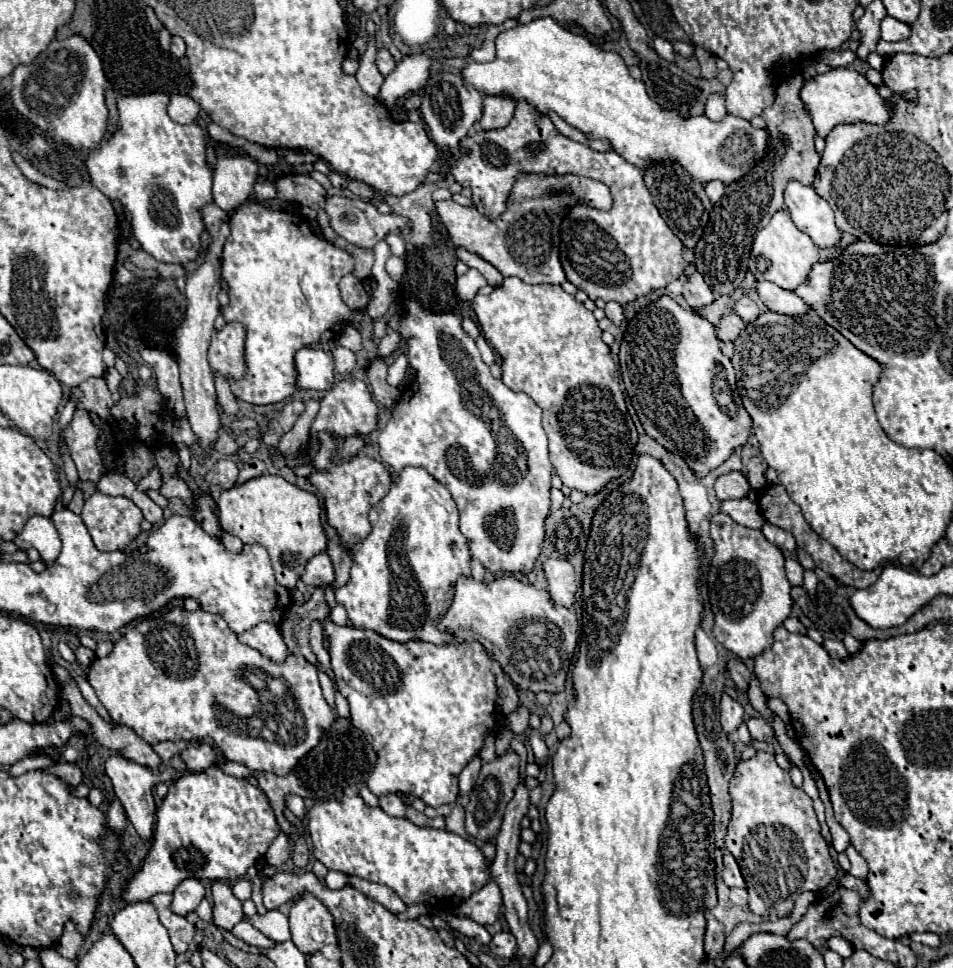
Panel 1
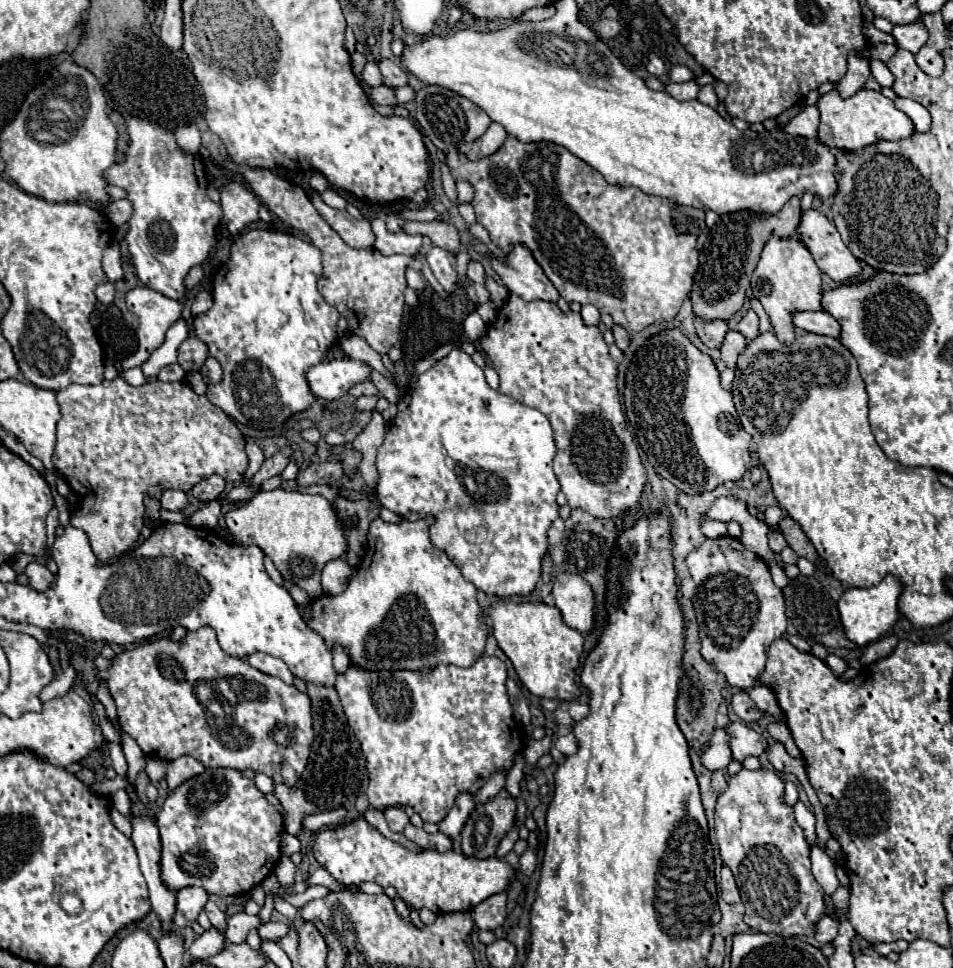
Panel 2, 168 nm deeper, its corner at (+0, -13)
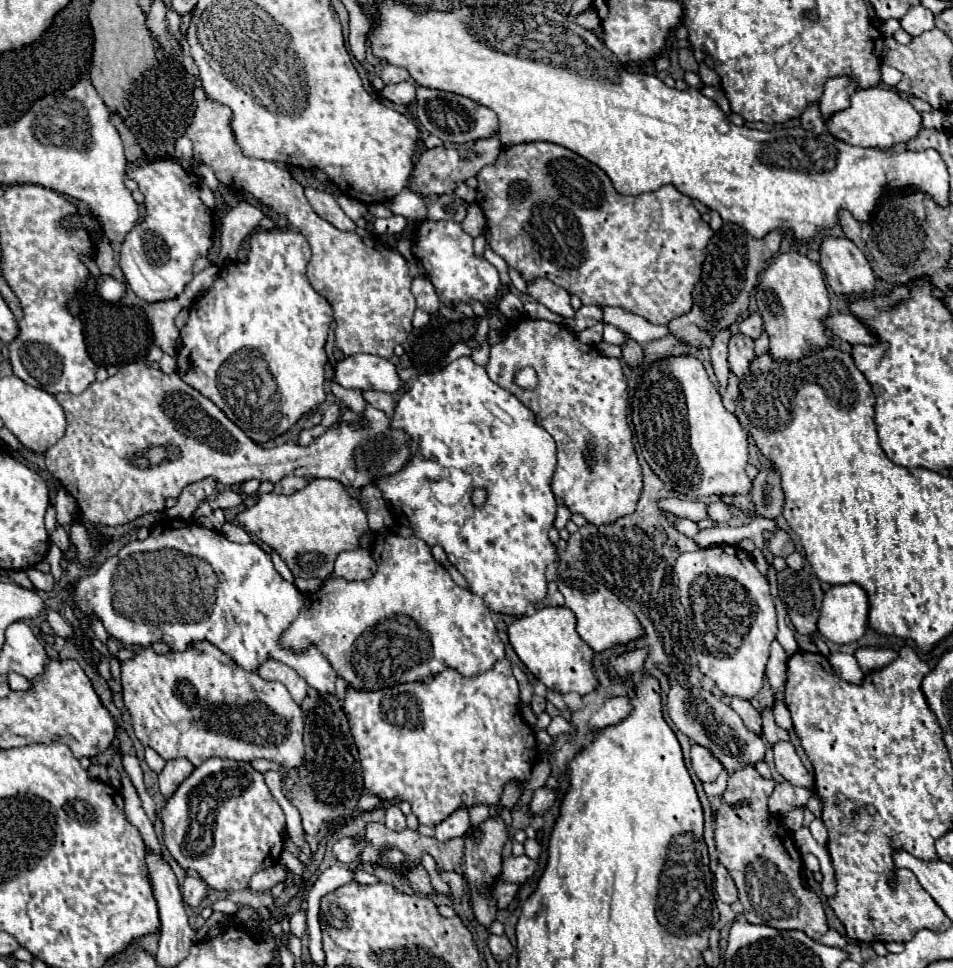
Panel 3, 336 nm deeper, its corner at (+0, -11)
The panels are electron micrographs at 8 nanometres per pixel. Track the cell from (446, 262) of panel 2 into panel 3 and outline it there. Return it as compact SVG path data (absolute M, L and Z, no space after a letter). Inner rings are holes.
M422 221L416 235L416 259L422 263L426 277L432 281L438 299L444 307L454 309L456 301L490 305L500 291L500 277L494 265L484 257L478 257L472 249L472 237L456 221Z

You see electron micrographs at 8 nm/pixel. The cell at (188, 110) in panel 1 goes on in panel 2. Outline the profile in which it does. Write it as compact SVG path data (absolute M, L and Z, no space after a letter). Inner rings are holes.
M182 125L182 127L176 127L174 131L174 137L178 141L178 145L188 151L188 153L198 153L200 149L200 129L196 125Z

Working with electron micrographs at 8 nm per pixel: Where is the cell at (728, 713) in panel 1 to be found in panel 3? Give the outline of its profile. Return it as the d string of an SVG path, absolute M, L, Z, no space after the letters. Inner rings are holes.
M692 745L690 751L690 761L692 761L692 769L698 775L698 779L702 783L706 781L714 781L718 777L718 773L722 771L722 765L718 759L712 757L712 753L700 745Z

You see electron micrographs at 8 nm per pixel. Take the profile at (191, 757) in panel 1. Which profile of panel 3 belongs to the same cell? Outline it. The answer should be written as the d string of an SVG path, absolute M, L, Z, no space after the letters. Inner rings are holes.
M172 759L166 763L166 767L158 773L158 783L160 783L160 793L164 799L170 799L178 785L194 771L194 765L188 763L188 759Z

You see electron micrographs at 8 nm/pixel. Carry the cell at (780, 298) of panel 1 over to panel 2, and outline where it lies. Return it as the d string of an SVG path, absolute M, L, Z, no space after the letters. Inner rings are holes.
M804 311L804 313L796 313L796 317L792 317L792 323L796 325L796 329L810 331L810 333L830 335L834 339L838 339L838 335L840 335L838 321L832 315L824 313L824 311Z

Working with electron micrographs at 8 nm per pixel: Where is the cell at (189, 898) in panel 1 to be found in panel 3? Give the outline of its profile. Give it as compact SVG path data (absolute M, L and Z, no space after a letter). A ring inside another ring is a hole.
M186 877L184 881L184 887L182 887L182 897L184 897L184 903L192 905L192 907L198 907L200 901L206 897L206 883L200 879L200 877Z

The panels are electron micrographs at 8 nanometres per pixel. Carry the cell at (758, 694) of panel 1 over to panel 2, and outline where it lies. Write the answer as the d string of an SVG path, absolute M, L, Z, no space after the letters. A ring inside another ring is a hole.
M768 723L766 725L766 731L770 733L770 737L774 739L774 741L780 741L786 749L788 749L788 753L792 755L792 757L800 757L800 751L798 751L798 747L794 745L794 739L792 739L792 735L790 735L790 729L784 725L784 723Z

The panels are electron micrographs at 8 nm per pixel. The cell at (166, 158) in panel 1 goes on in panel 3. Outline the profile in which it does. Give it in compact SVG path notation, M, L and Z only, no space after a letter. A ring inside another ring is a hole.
M156 161L148 163L136 169L128 169L126 175L134 179L144 193L146 201L146 211L148 215L140 223L144 231L130 231L122 243L120 249L120 269L126 277L126 283L134 291L134 295L146 303L156 303L156 301L166 301L178 297L186 283L192 281L192 265L198 257L206 255L208 249L212 247L212 211L200 201L198 197L198 179L190 173L186 173L178 163L174 161Z

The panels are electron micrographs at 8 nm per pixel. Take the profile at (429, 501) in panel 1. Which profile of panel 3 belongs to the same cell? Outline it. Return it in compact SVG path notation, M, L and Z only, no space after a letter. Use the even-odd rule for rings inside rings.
M383 531L376 535L370 551L378 565L378 573L366 581L346 581L340 577L326 579L316 593L306 597L298 617L288 631L280 635L280 645L284 649L302 653L308 647L316 647L334 667L338 677L342 677L348 687L360 691L378 691L380 687L394 687L396 683L414 683L434 677L448 667L464 677L472 677L488 671L504 657L504 643L496 635L490 609L478 595L452 581L450 573L434 561L430 547L422 539L404 538Z

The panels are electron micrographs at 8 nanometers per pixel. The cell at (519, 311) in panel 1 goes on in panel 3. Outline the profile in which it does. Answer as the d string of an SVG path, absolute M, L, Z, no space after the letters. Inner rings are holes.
M524 317L502 343L490 347L486 371L494 383L534 411L536 423L554 437L558 463L550 487L572 513L582 515L592 525L610 525L636 511L642 471L626 423L628 379L618 359L584 345L564 325ZM522 367L536 369L536 389L524 391L514 385L514 373Z

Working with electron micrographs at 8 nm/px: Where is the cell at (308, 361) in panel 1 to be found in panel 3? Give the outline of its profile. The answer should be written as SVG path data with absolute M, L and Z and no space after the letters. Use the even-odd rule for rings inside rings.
M368 353L350 355L344 361L340 361L336 365L334 377L346 389L374 389L394 395L398 395L406 385L398 375L396 365L392 365L388 359Z

